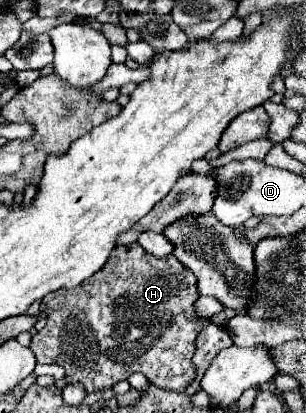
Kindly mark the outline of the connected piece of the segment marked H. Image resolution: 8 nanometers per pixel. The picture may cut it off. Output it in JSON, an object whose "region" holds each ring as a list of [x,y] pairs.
{"region":[[[138,243],[118,245],[110,253],[110,259],[102,271],[94,273],[86,283],[72,289],[62,289],[42,299],[46,307],[46,327],[32,337],[30,349],[38,363],[58,363],[66,371],[68,383],[82,383],[88,393],[128,379],[132,373],[142,371],[150,383],[182,393],[196,379],[196,367],[192,363],[194,341],[208,319],[202,319],[194,311],[194,303],[200,297],[194,273],[184,267],[174,255],[154,257]]]}

